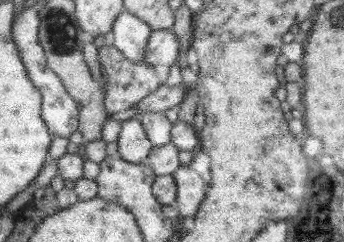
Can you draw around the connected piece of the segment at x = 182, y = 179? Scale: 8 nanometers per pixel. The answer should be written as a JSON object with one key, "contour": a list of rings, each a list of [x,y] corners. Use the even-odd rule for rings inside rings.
{"contour":[[[180,167],[172,174],[172,177],[177,187],[175,206],[180,212],[180,219],[183,220],[187,216],[193,218],[206,195],[206,182],[196,170],[190,167]]]}

